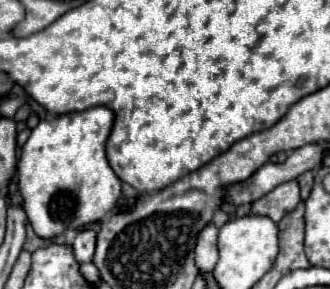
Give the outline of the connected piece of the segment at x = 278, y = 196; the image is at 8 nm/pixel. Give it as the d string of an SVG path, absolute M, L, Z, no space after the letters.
M296 180L284 182L278 188L274 188L270 194L266 194L264 198L258 198L256 202L252 202L252 214L264 214L268 218L272 218L274 222L280 222L280 218L284 214L288 214L290 210L294 210L300 202L300 190Z

